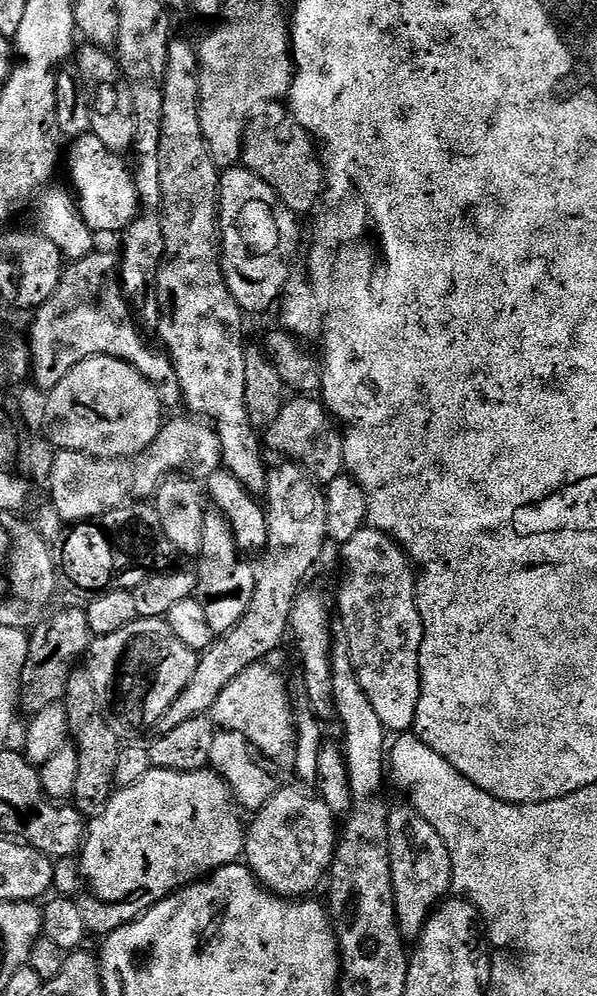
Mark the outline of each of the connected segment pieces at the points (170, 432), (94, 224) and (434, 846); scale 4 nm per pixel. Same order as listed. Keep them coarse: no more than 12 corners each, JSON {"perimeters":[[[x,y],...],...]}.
{"perimeters":[[[200,418],[161,423],[135,457],[132,496],[173,474],[221,471],[220,439]],[[91,134],[67,149],[80,217],[123,233],[140,210],[131,167]],[[411,806],[388,814],[405,941],[452,892],[446,842]]]}

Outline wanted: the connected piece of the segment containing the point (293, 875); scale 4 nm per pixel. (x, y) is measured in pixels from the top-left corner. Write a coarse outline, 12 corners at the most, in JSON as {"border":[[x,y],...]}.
{"border":[[285,786],[251,817],[243,859],[281,900],[325,883],[338,820]]}

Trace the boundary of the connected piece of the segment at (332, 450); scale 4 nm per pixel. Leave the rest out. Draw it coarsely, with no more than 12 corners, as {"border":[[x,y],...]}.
{"border":[[289,399],[269,453],[321,485],[345,475],[344,433],[319,399]]}

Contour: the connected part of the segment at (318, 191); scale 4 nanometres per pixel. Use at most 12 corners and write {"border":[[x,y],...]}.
{"border":[[283,103],[244,129],[243,167],[292,212],[326,187],[318,145]]}

